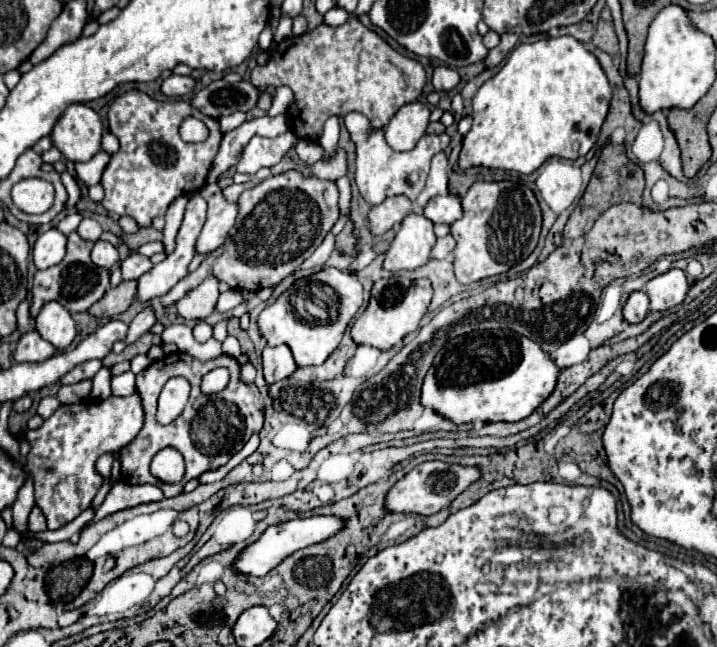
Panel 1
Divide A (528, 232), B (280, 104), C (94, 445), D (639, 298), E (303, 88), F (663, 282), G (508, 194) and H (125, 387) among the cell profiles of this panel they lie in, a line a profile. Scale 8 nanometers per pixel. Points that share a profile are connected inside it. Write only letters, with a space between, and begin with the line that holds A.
A G
B
C
D
E
F
H

